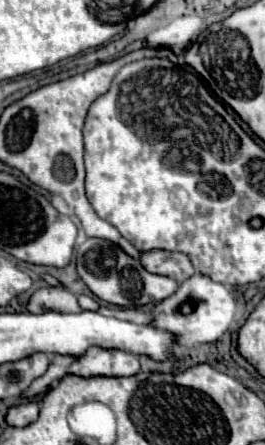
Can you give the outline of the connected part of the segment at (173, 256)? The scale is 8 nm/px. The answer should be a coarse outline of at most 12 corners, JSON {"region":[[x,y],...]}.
{"region":[[147,251],[149,273],[183,283],[195,273],[189,257],[173,251]]}

